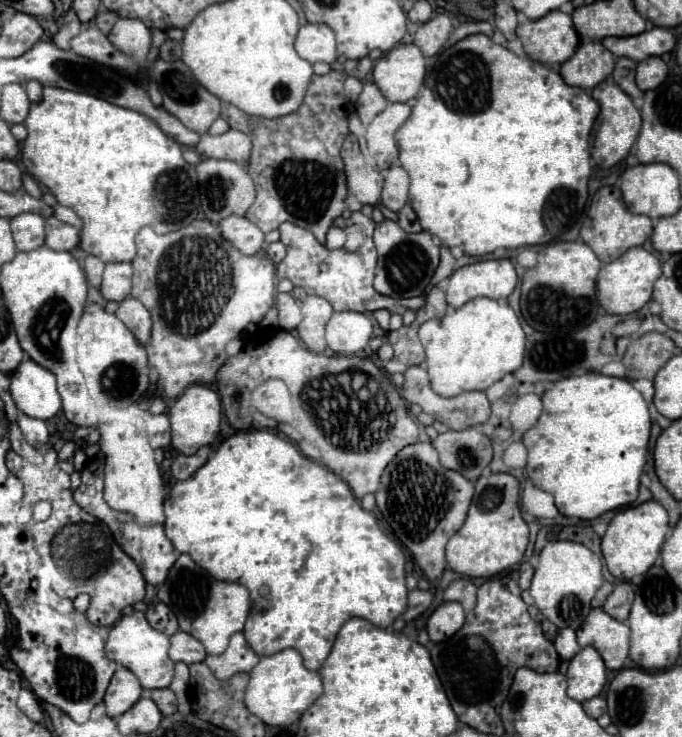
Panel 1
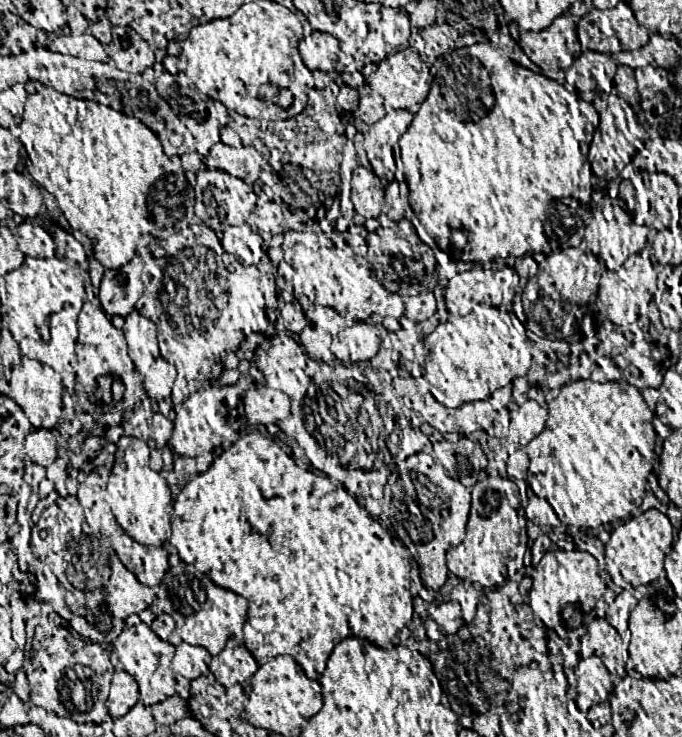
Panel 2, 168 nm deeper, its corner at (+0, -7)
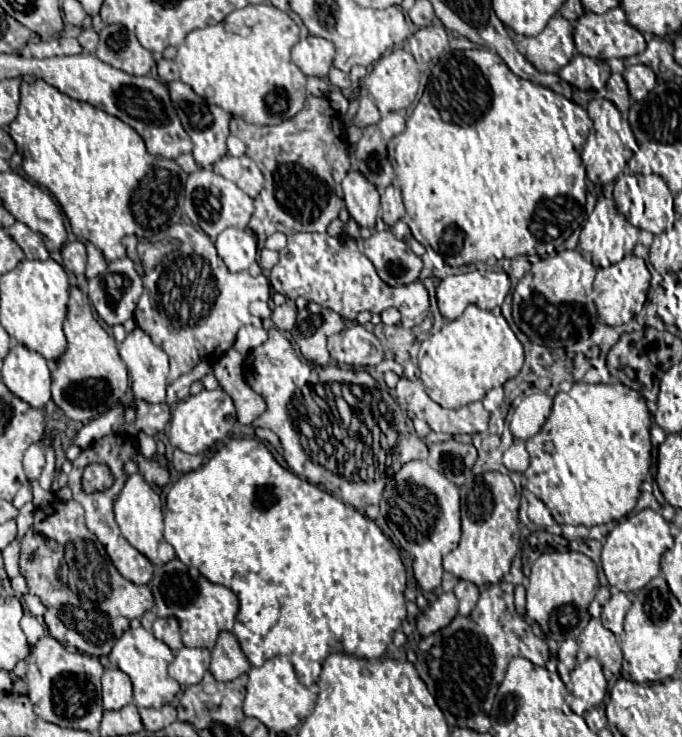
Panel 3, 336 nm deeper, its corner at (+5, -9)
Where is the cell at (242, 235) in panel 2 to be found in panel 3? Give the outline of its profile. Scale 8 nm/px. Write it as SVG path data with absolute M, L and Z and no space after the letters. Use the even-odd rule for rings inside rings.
M225 229L215 239L215 247L233 273L249 269L249 265L257 259L257 241L249 229Z

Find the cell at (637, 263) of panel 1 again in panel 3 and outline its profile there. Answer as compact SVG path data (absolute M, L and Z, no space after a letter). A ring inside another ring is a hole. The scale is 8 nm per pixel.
M627 255L627 257L623 257L623 261L607 267L607 269L599 269L595 283L593 283L593 301L597 305L597 313L599 313L601 321L605 321L607 325L627 323L633 315L641 311L641 307L647 299L649 281L651 281L651 273L649 273L645 261L635 255Z

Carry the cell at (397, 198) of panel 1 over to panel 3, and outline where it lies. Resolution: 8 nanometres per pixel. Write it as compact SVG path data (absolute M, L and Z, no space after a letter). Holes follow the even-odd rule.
M389 185L385 189L385 193L381 195L381 219L391 227L395 225L401 217L405 215L405 207L403 207L403 199L401 199L401 191L393 185Z

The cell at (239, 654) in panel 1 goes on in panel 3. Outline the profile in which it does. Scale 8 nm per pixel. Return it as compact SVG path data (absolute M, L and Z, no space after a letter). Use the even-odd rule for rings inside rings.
M223 631L217 639L217 645L211 653L211 667L209 671L217 681L233 681L251 669L247 657L243 655L239 641L233 633Z

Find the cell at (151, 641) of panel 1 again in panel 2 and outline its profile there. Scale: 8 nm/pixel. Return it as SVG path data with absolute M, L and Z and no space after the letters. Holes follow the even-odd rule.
M140 623L136 627L126 627L120 637L114 643L112 653L120 661L122 669L132 675L132 679L138 683L140 689L140 701L144 705L156 705L168 697L174 695L174 675L168 669L168 663L174 655L174 645L162 641L146 623Z

